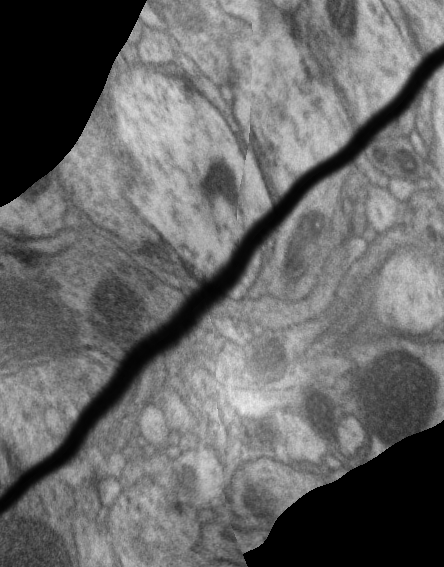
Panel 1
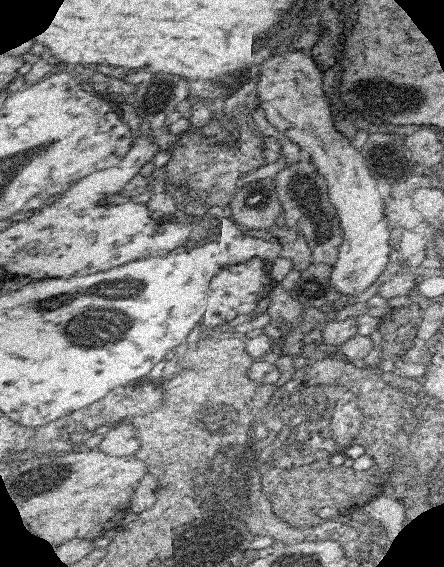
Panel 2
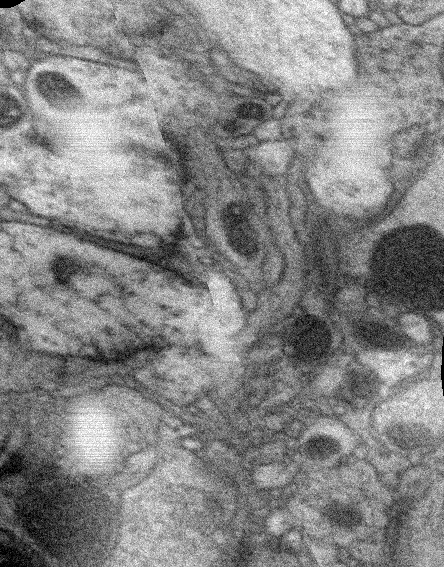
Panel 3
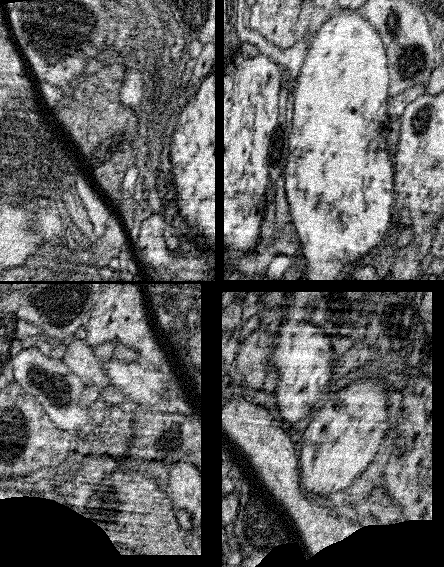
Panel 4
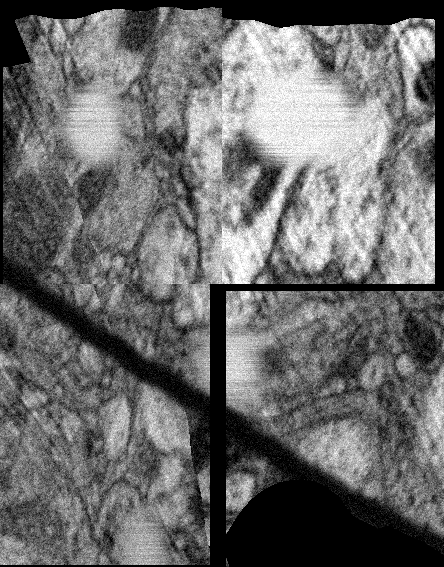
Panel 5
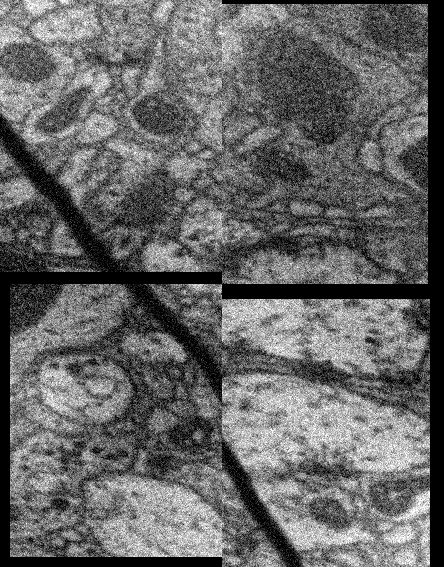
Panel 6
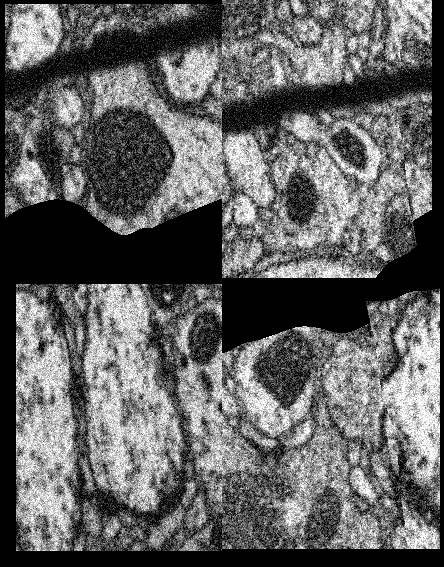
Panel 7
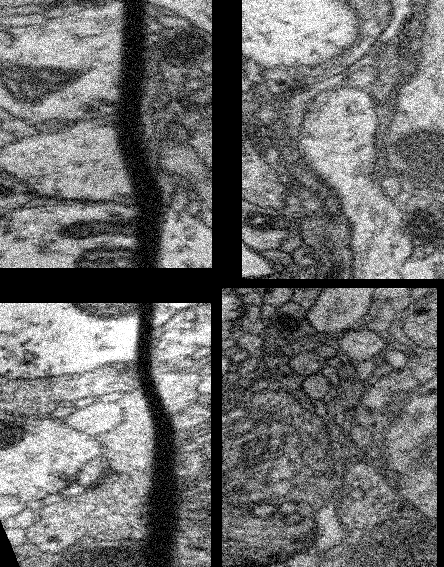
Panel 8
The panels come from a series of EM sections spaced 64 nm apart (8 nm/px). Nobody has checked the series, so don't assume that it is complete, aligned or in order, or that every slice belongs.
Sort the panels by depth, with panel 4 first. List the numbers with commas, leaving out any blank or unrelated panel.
4, 6, 7, 3, 1, 5, 8, 2

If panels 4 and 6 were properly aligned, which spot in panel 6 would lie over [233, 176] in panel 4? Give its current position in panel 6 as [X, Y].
[287, 318]

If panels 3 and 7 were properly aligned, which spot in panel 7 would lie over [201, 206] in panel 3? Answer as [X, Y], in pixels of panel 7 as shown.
[131, 541]

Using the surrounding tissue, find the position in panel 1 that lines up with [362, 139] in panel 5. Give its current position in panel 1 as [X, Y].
[269, 58]

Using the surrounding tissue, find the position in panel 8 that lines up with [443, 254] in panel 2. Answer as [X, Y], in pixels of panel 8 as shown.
[409, 330]

